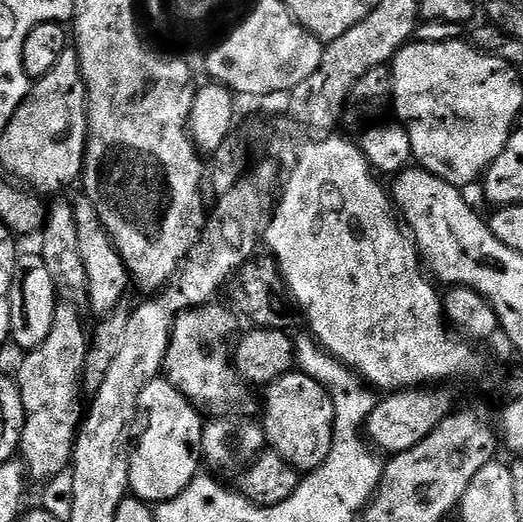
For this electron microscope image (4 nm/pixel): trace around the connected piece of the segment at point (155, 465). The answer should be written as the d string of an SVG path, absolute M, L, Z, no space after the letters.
M165 377L149 381L145 389L141 389L139 411L143 428L139 431L139 440L128 450L129 457L129 491L134 498L148 505L158 505L180 495L185 488L200 474L203 458L204 416L198 407L194 407L180 391Z

